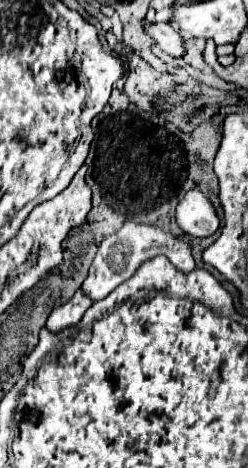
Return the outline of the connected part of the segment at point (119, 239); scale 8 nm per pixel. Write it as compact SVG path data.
M125 223L117 233L105 237L99 245L99 251L89 267L89 275L81 285L81 291L85 297L89 297L93 303L105 299L113 289L117 289L121 283L129 279L145 261L149 261L155 255L165 255L179 271L191 273L195 269L191 249L185 241L157 229L151 225L139 225L139 223Z

